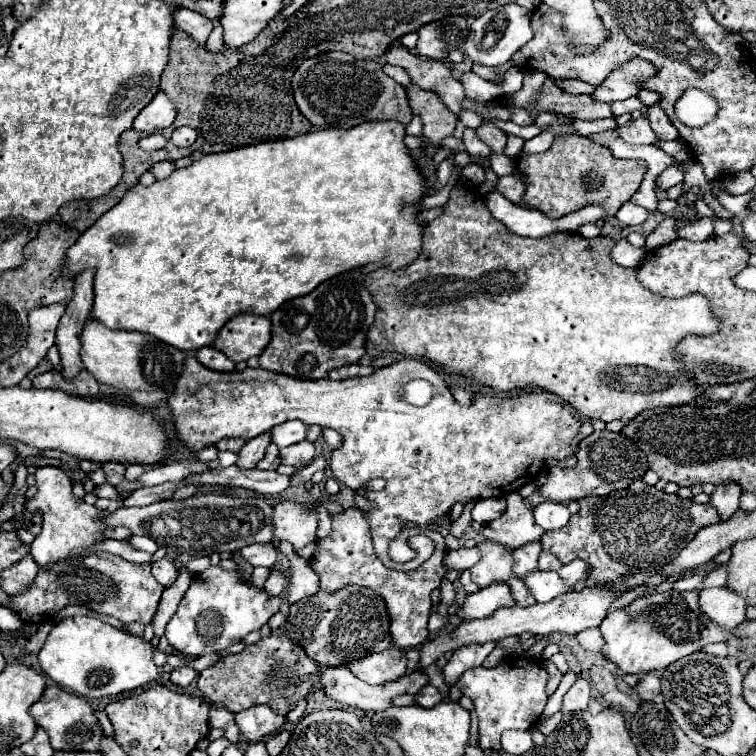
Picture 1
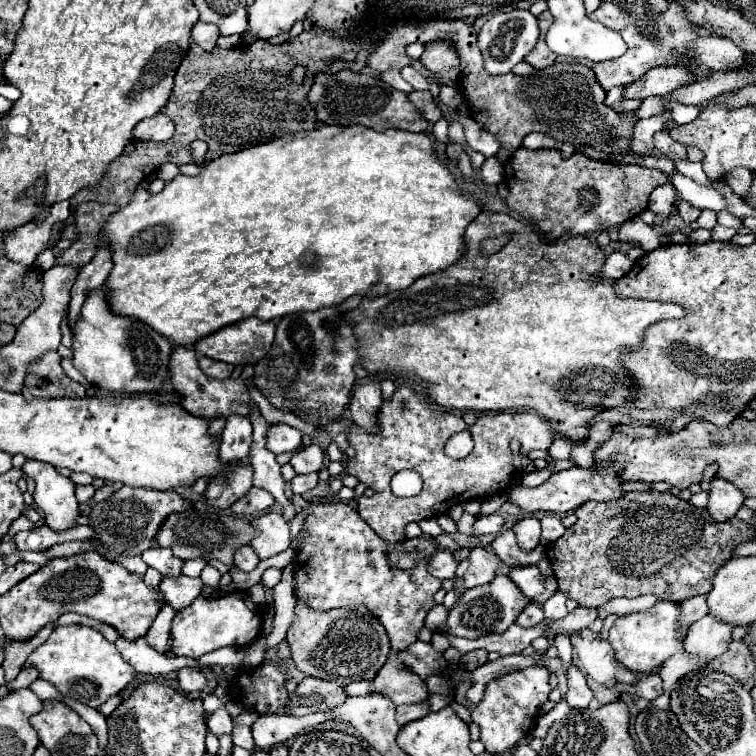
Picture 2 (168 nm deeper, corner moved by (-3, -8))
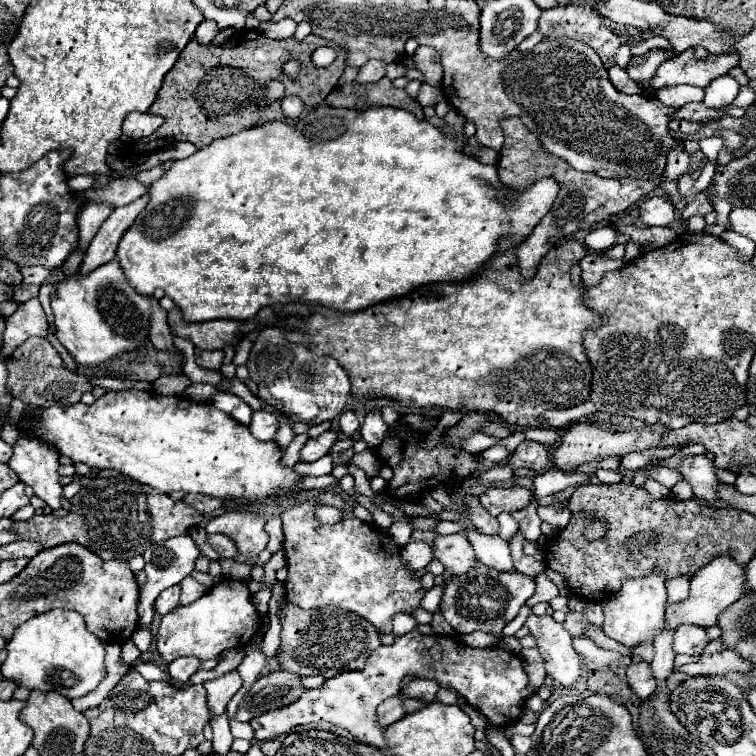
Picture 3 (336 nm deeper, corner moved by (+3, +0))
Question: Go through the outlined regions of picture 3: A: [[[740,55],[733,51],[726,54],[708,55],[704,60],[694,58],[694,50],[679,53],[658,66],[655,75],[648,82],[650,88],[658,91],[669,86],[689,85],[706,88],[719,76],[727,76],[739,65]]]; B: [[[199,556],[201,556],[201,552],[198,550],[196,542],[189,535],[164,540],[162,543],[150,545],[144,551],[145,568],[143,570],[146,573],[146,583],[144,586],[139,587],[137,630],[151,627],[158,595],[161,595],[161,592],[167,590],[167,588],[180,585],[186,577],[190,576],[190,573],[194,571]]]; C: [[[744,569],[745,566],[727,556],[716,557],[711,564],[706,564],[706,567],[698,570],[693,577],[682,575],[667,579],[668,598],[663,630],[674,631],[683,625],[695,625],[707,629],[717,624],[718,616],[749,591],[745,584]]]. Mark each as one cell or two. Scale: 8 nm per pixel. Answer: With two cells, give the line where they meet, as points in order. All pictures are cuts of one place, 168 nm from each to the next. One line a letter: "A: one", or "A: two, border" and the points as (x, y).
A: one
B: one
C: two, border (691, 577), (685, 598), (667, 603)

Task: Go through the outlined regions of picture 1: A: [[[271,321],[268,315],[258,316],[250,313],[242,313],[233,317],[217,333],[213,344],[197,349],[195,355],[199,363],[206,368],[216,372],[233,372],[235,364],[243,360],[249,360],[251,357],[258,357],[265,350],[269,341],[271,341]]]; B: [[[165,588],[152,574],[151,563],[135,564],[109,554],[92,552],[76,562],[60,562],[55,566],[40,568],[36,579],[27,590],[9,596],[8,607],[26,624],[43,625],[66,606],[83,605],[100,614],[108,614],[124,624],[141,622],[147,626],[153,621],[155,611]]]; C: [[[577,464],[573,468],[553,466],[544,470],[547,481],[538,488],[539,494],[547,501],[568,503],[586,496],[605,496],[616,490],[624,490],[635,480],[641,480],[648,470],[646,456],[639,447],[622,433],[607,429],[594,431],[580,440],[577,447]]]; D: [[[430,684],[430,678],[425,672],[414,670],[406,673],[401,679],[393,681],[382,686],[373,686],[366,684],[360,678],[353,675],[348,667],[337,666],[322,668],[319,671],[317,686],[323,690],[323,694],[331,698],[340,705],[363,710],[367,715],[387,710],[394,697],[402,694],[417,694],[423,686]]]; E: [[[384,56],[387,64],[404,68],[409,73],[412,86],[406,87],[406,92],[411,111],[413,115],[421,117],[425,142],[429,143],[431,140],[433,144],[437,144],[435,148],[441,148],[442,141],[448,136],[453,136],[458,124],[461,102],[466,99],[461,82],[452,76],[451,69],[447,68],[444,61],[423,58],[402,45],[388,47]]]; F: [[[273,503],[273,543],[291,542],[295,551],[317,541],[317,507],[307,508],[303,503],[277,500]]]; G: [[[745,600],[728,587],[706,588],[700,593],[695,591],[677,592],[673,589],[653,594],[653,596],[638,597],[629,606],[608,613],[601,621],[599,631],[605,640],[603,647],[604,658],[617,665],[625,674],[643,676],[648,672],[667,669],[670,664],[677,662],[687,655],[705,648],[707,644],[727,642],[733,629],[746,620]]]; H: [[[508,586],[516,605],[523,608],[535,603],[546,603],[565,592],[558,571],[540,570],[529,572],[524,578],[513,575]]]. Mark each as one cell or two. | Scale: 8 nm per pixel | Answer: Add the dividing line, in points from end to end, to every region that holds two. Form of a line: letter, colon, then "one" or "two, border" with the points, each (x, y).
A: two, border (212, 346), (222, 351), (235, 363)
B: one
C: one
D: one
E: two, border (412, 85), (415, 84), (423, 89), (431, 90), (450, 111), (457, 115)
F: one
G: two, border (699, 593), (697, 602), (700, 609), (721, 627), (732, 629)
H: two, border (521, 578), (528, 590), (536, 602)

